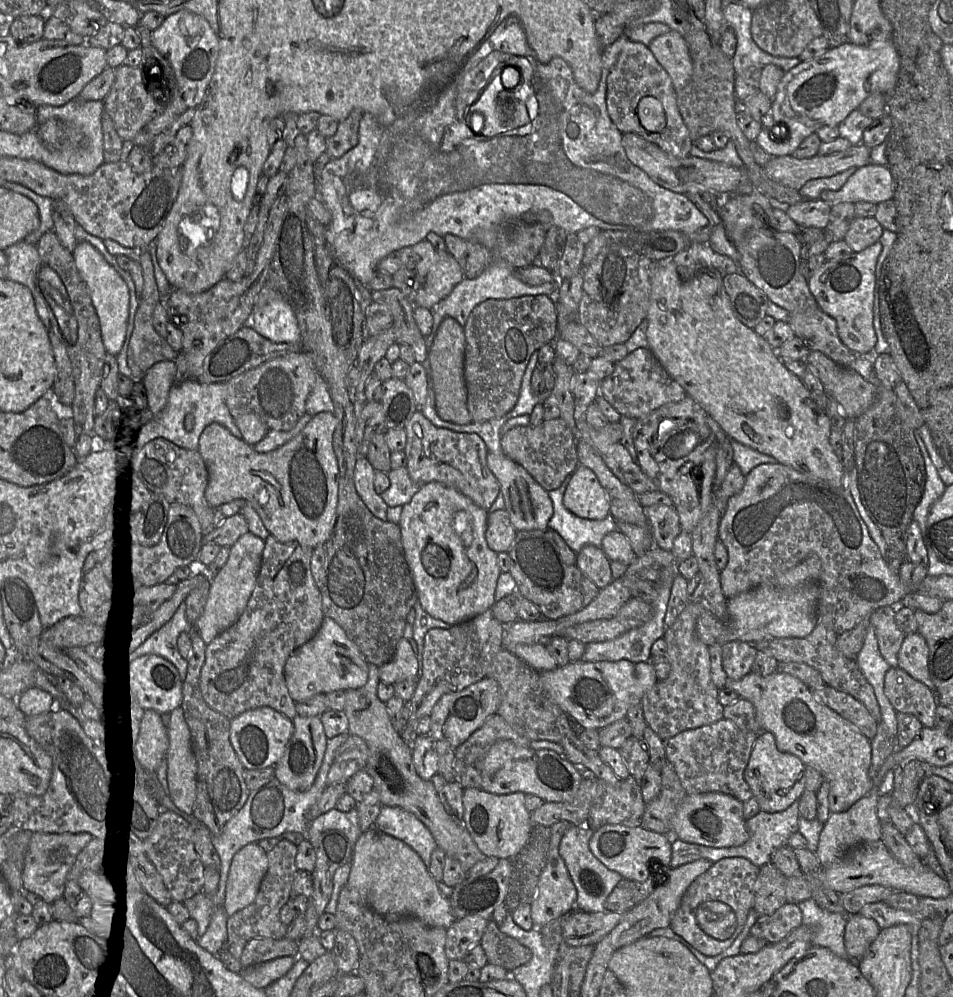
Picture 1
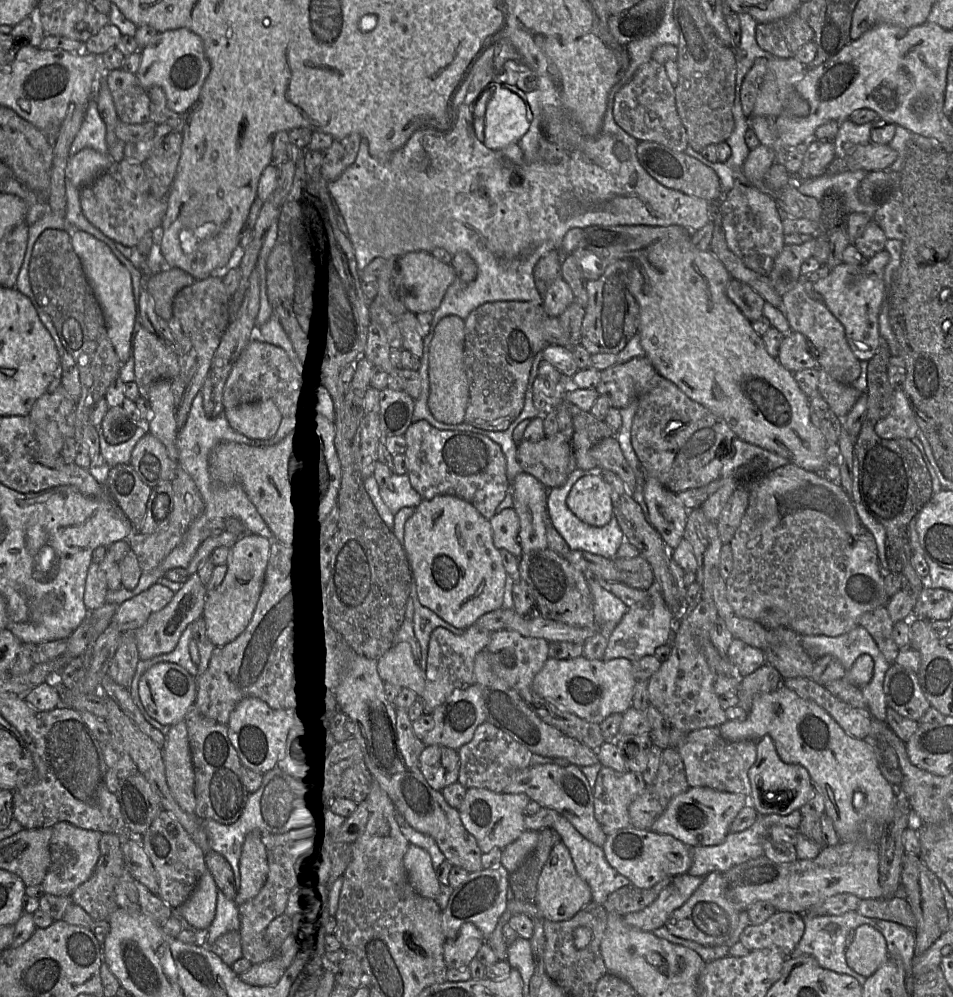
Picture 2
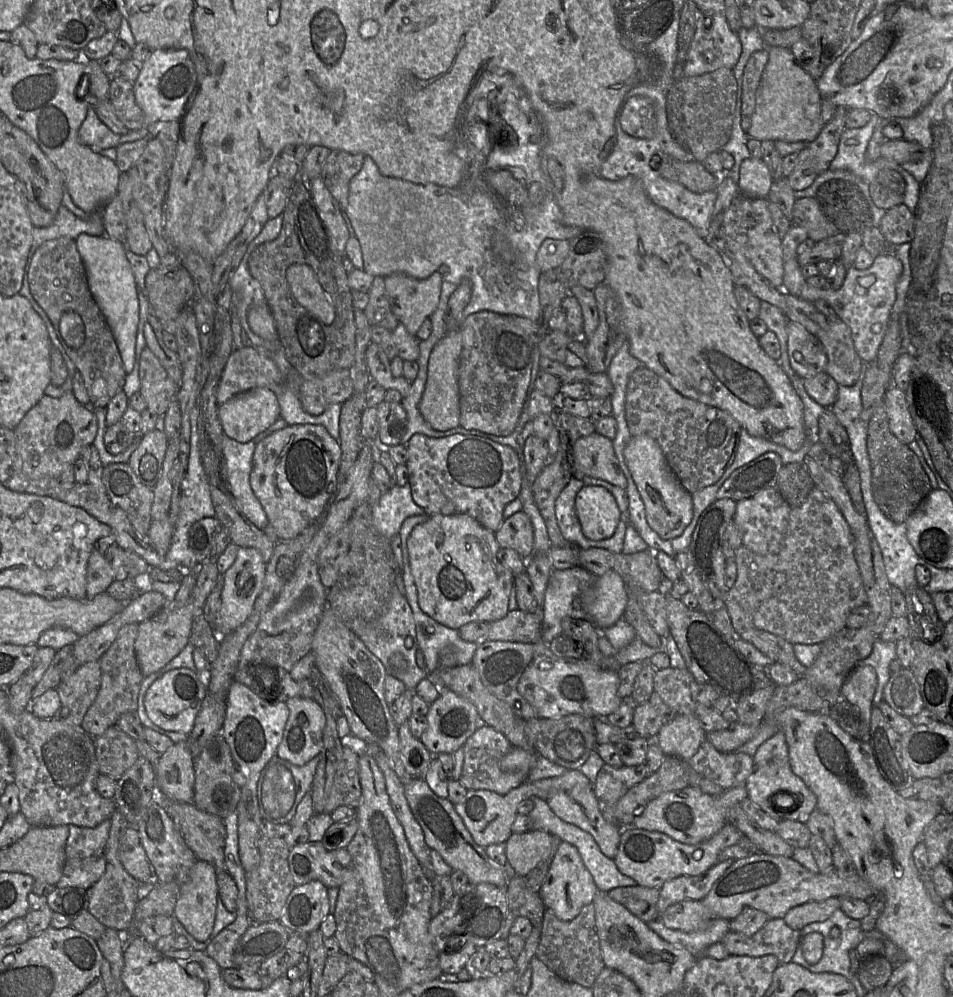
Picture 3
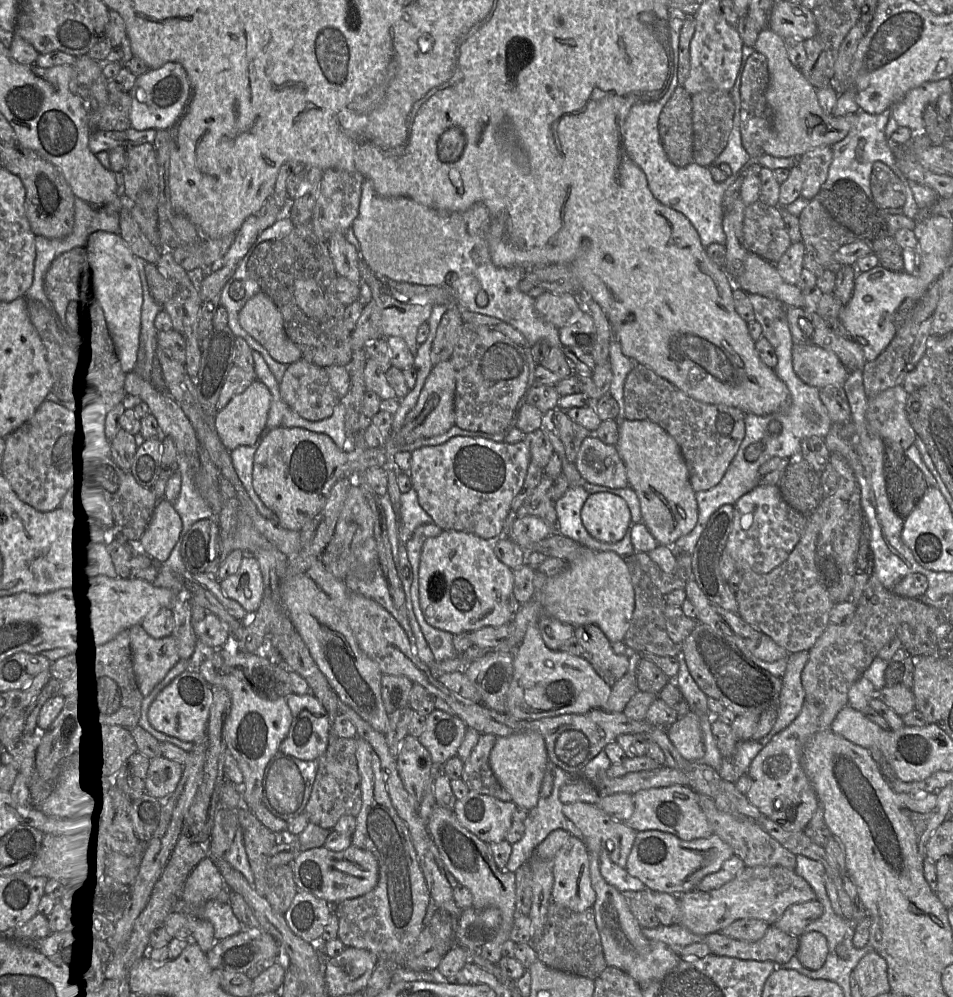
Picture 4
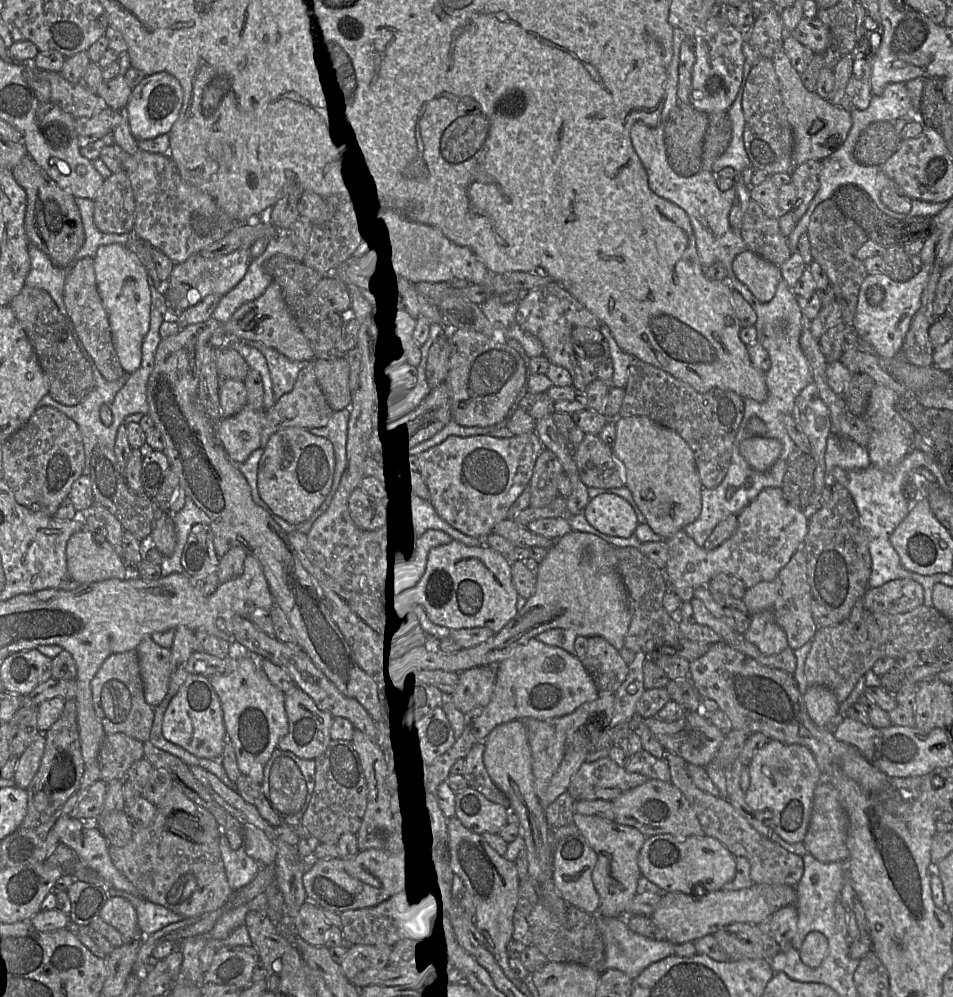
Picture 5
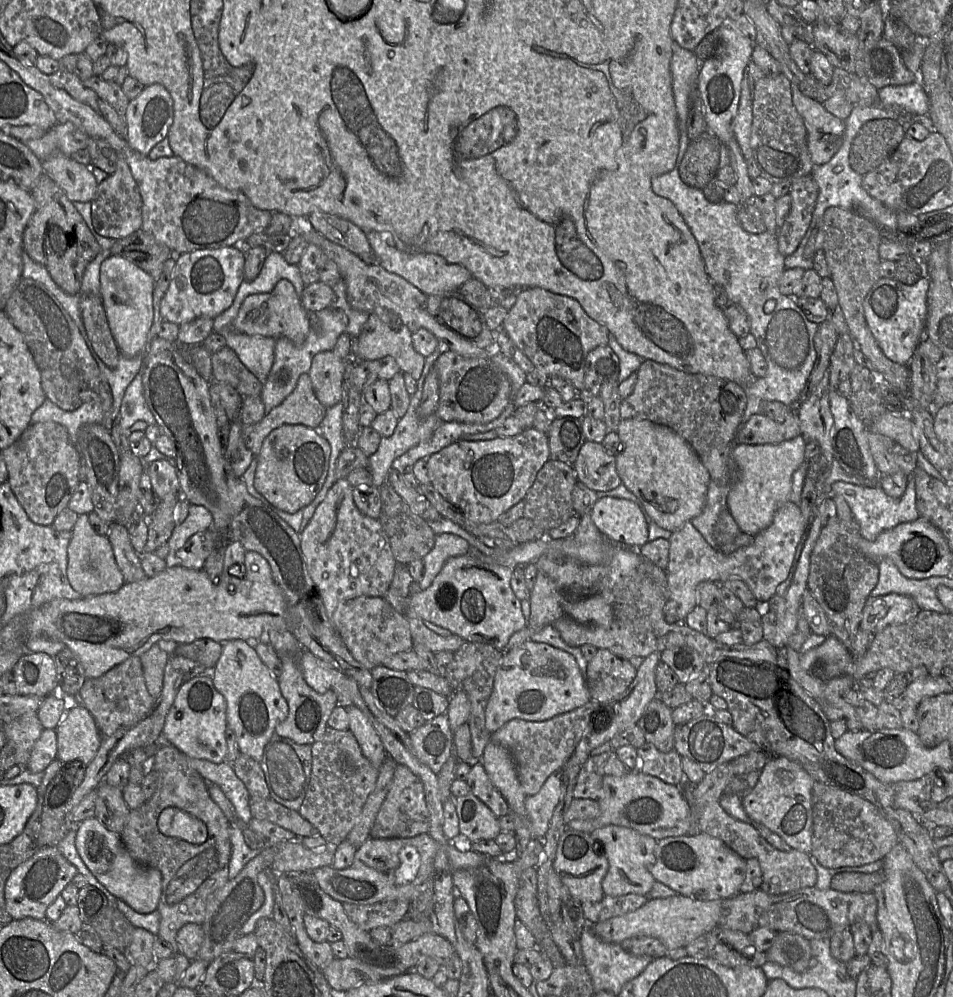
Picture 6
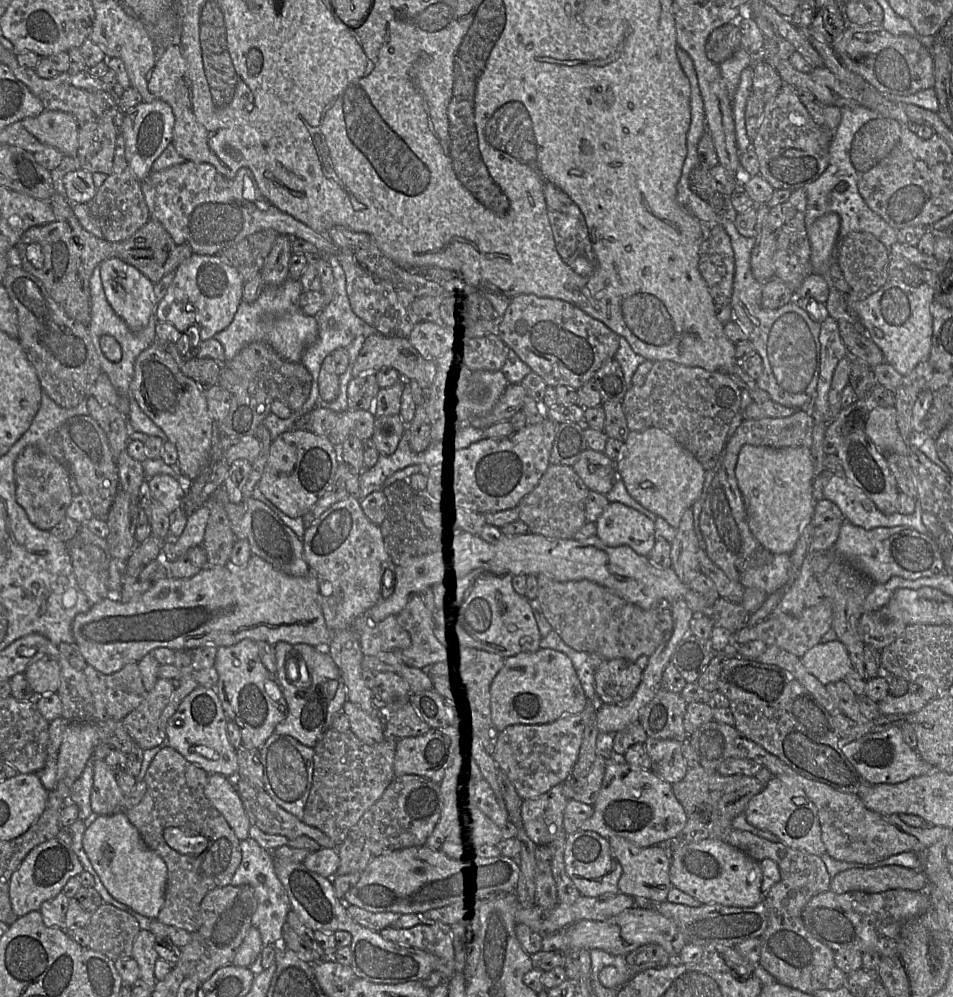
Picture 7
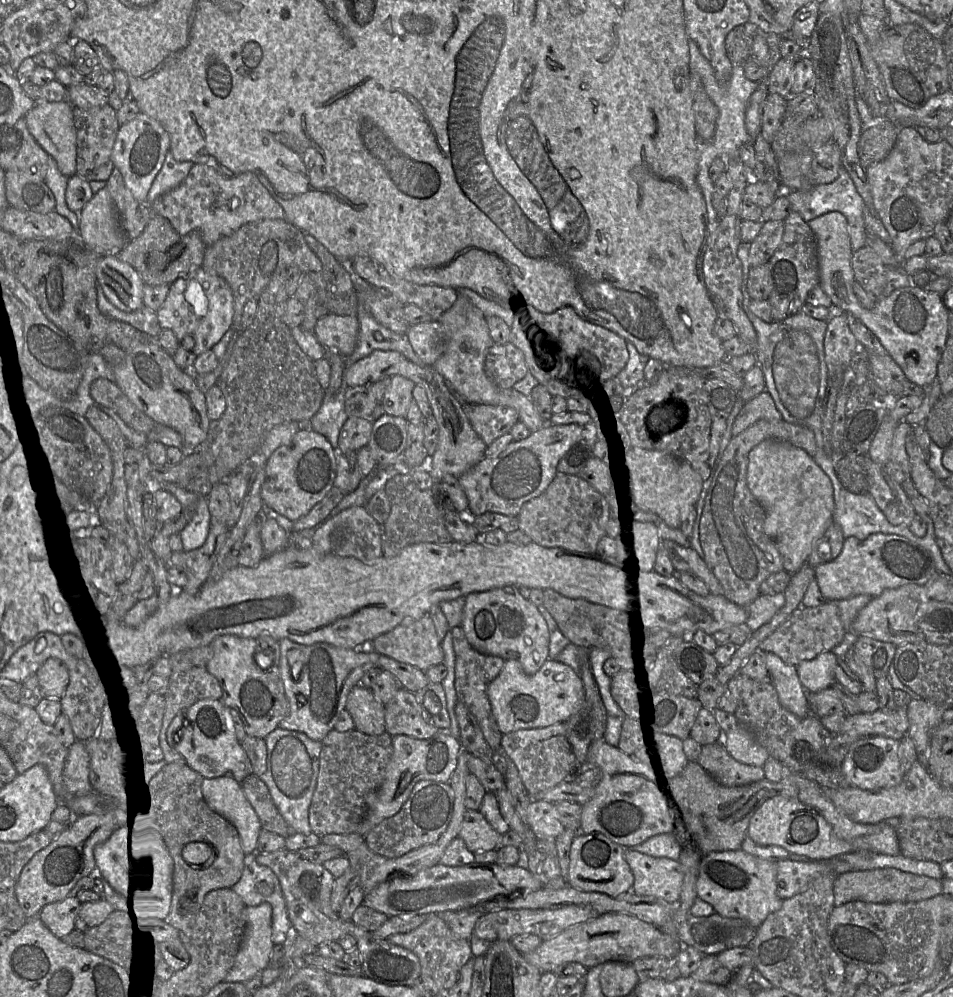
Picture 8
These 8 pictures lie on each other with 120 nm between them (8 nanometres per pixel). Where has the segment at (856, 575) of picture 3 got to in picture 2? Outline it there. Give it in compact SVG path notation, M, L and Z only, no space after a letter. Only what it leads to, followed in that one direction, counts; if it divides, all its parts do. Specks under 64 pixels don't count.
M792 463L772 470L759 486L749 493L748 507L729 545L733 555L733 567L725 581L727 600L736 615L756 621L767 629L785 627L800 636L837 637L859 626L859 619L864 613L887 606L891 598L886 591L885 573L880 565L876 540L871 531L862 523L850 495L838 482Z

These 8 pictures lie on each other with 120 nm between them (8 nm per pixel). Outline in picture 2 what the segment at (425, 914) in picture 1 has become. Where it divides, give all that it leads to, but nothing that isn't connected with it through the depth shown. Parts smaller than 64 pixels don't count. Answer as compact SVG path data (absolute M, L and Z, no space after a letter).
M409 844L403 857L403 865L407 879L415 891L423 897L436 900L440 883L429 854L422 848Z

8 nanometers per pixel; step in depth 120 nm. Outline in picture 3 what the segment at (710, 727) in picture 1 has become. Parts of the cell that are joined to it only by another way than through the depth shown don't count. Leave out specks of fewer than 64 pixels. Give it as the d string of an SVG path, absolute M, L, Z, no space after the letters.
M707 738L687 763L700 775L728 790L746 786L753 761L753 757L746 753L719 752Z

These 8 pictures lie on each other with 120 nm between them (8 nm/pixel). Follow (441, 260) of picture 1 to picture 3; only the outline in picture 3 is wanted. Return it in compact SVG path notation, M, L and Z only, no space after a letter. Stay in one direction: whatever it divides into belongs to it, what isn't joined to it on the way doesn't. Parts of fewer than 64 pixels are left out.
M439 271L422 280L401 273L385 277L391 311L409 334L416 336L421 324L436 310L442 281Z

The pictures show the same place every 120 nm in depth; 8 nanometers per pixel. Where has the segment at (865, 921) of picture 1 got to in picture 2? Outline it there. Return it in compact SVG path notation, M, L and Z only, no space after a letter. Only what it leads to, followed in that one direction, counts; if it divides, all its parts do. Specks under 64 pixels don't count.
M869 924L855 929L845 956L848 966L865 977L874 974L889 959L884 936Z

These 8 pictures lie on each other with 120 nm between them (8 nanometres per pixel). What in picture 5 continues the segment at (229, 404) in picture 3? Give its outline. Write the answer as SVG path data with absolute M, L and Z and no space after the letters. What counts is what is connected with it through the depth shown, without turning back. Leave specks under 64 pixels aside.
M245 405L236 414L217 423L218 441L236 464L244 462L260 446L263 410Z

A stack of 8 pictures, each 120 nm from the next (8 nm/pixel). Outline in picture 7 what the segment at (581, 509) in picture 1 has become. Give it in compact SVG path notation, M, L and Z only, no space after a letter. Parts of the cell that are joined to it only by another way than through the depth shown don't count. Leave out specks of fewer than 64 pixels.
M610 503L595 525L597 536L605 545L629 546L641 556L648 557L656 542L654 523L622 503Z

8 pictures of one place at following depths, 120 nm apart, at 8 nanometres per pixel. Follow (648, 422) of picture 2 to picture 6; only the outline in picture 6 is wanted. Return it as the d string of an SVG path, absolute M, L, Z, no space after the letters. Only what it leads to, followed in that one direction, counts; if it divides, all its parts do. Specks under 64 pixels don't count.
M643 360L636 374L637 380L632 393L621 401L621 419L650 420L671 428L692 446L711 480L726 482L725 485L728 485L730 443L747 406L745 386L715 376L685 373L653 360Z

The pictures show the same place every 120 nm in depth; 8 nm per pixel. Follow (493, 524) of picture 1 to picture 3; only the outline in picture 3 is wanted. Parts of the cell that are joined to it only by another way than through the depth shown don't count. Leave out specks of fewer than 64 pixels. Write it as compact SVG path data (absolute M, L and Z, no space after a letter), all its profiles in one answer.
M522 510L504 519L495 538L500 547L512 548L525 559L533 555L534 531L529 517Z

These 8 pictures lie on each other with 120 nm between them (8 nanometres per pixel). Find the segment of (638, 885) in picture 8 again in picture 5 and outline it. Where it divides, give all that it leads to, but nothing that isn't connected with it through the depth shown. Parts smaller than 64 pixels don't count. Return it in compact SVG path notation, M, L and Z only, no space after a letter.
M574 813L573 823L598 856L592 871L592 881L600 898L597 914L603 917L621 917L625 906L637 894L637 884L642 877L638 856L647 837L632 826L598 816Z

